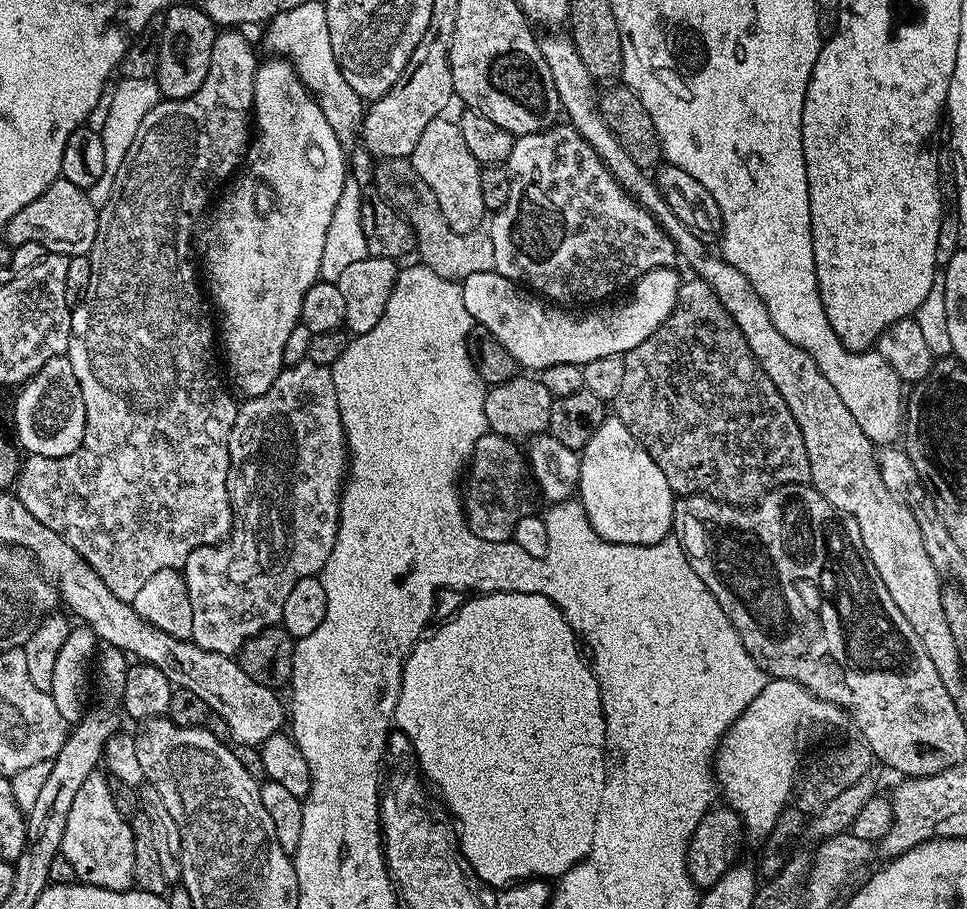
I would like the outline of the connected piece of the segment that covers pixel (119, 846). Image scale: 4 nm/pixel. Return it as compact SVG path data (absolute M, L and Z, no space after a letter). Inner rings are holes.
M97 770L90 774L90 778L86 778L86 782L82 782L74 803L70 805L70 818L66 818L66 834L62 834L60 853L74 866L74 874L79 883L127 892L134 885L134 834L129 817L122 815L118 806L114 806L108 781L109 777L103 771Z

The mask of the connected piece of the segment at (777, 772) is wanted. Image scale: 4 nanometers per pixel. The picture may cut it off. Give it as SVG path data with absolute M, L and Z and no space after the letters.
M769 679L762 694L746 706L746 710L720 739L714 757L714 771L719 791L744 821L744 831L756 842L763 841L774 830L778 814L789 807L793 799L793 785L798 775L796 763L805 759L804 751L815 732L827 724L840 724L846 720L843 708L816 696L793 680Z

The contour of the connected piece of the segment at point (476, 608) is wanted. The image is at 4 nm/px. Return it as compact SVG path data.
M488 596L488 600L468 604L468 608L460 612L460 620L456 620L456 624L448 624L440 636L428 640L428 644L420 644L420 648L416 648L416 656L409 660L404 700L400 701L400 724L404 724L404 728L408 728L408 736L416 740L420 760L424 760L424 772L432 772L432 776L444 784L448 800L452 800L452 808L460 812L460 820L464 820L464 852L472 856L472 864L479 870L480 878L489 881L495 888L529 881L537 874L544 878L559 878L588 857L594 842L596 821L600 818L602 790L608 773L606 722L596 673L582 651L576 631L569 626L557 604L548 604L548 600L540 600L540 596Z

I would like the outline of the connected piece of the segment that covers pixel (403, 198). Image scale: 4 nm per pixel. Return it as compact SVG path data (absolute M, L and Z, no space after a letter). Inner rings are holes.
M390 158L377 163L376 173L372 180L376 183L375 191L389 200L408 221L416 235L415 251L420 252L419 263L424 264L436 274L447 280L462 282L470 274L490 272L495 269L494 246L487 231L455 232L446 222L442 210L438 206L438 198L434 198L434 190L422 182L418 170L414 170L411 159Z

